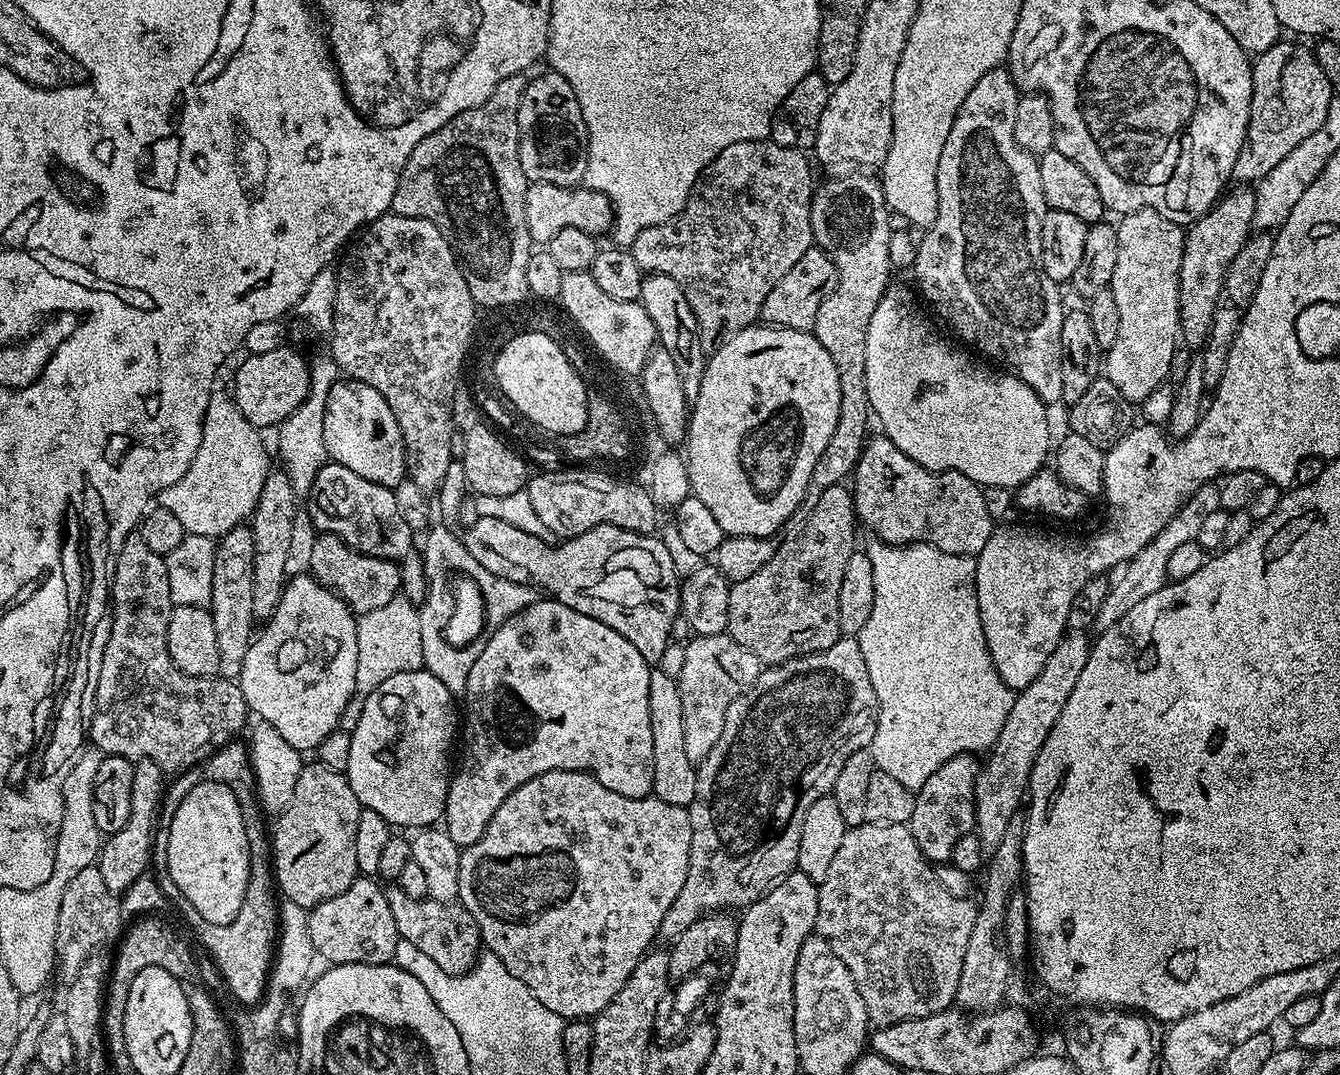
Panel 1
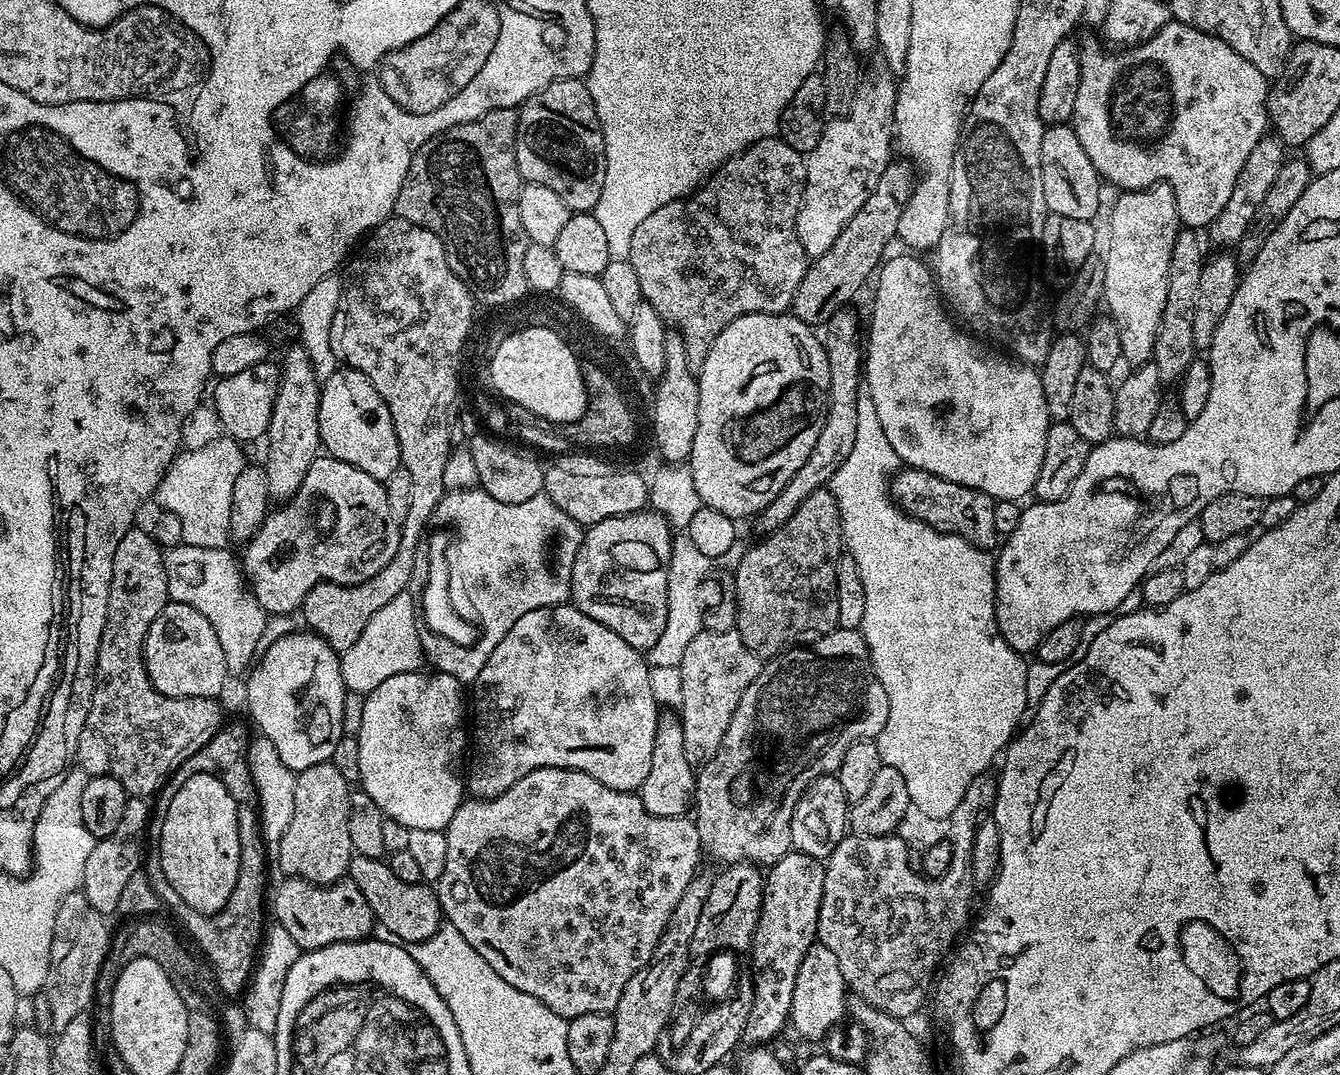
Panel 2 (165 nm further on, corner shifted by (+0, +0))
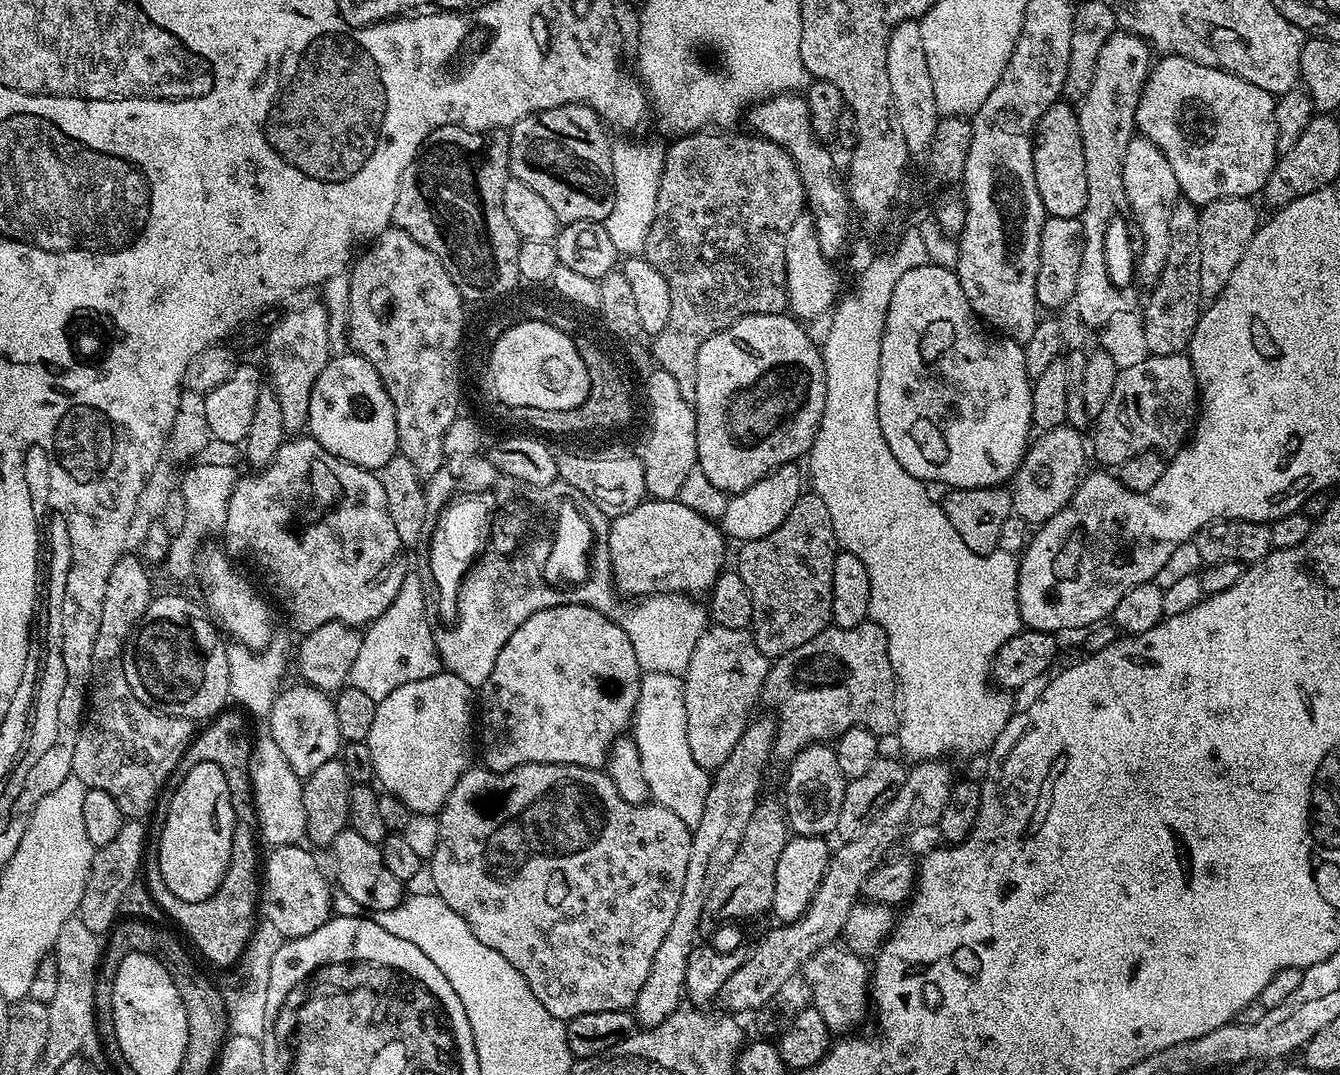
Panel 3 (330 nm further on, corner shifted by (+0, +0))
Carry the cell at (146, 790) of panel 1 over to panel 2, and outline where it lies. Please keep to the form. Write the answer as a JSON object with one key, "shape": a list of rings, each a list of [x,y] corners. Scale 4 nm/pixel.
{"shape":[[[130,798],[126,802],[126,810],[122,810],[122,818],[114,829],[114,834],[97,840],[90,850],[90,858],[86,858],[86,874],[82,891],[84,897],[106,918],[116,912],[118,898],[122,898],[122,890],[126,882],[135,872],[141,871],[142,861],[146,855],[146,833],[150,804],[144,798]]]}

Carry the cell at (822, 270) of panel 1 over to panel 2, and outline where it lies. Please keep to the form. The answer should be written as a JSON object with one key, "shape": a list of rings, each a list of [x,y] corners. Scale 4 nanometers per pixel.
{"shape":[[[896,158],[888,163],[886,170],[882,170],[878,178],[875,192],[870,194],[870,198],[866,198],[866,202],[862,202],[858,214],[850,218],[842,234],[834,238],[834,246],[830,246],[826,254],[815,257],[809,263],[792,299],[791,315],[797,316],[803,324],[824,326],[837,310],[851,305],[856,291],[868,279],[868,283],[873,279],[874,273],[885,259],[889,251],[888,243],[897,239],[898,218],[902,218],[902,210],[912,196],[913,183],[914,168],[907,159]]]}

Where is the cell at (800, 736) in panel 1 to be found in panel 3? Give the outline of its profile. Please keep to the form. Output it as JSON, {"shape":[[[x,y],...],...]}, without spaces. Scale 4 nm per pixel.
{"shape":[[[865,622],[853,628],[829,626],[823,628],[810,642],[802,642],[784,656],[771,661],[762,693],[763,703],[773,708],[776,721],[775,751],[784,762],[797,756],[806,746],[835,741],[851,728],[868,728],[877,737],[898,728],[898,685],[888,657],[888,639],[877,624]]]}

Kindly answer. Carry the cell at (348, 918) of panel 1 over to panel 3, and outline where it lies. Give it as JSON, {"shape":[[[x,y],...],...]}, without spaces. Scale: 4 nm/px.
{"shape":[[[281,844],[269,852],[272,853],[266,856],[262,864],[262,883],[258,901],[263,919],[274,922],[276,929],[285,938],[314,934],[314,930],[325,924],[334,912],[334,896],[332,900],[333,889],[330,887],[329,877],[327,880],[316,869],[315,858],[300,844]]]}

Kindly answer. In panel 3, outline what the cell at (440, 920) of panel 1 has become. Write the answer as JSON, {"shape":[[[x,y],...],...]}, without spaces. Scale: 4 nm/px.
{"shape":[[[346,827],[334,838],[330,852],[332,852],[332,868],[336,871],[335,887],[337,889],[340,887],[339,891],[349,896],[357,909],[367,910],[369,913],[378,910],[394,910],[394,906],[403,902],[406,895],[405,881],[394,878],[394,874],[390,874],[386,862],[382,862],[379,844],[366,842],[362,834]]]}

